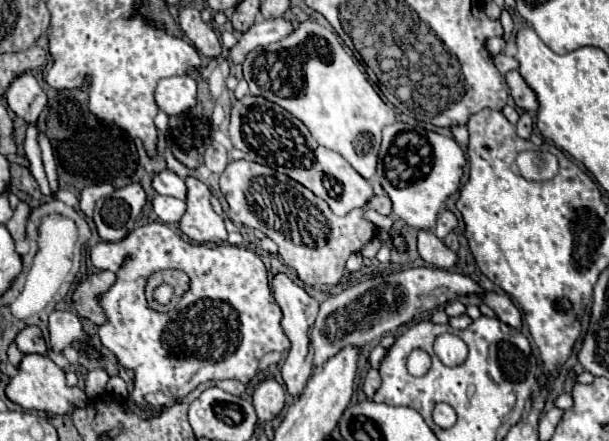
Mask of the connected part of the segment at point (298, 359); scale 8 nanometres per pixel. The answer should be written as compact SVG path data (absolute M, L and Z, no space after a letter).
M275 273L273 275L273 279L271 279L271 291L273 291L275 303L279 305L279 309L283 313L281 327L285 331L285 335L289 337L289 341L291 341L291 349L289 349L287 361L285 361L285 365L281 369L281 375L283 375L283 381L287 385L287 391L293 397L297 397L305 389L305 383L307 383L307 379L313 373L311 329L313 329L313 323L315 323L315 317L317 317L317 311L319 311L319 303L297 281L293 281L287 273Z

